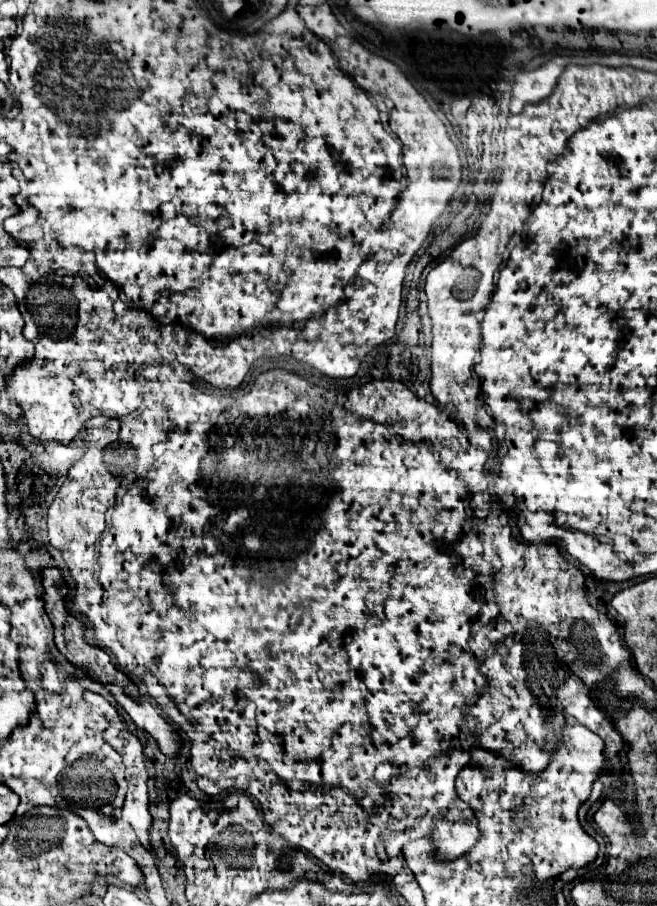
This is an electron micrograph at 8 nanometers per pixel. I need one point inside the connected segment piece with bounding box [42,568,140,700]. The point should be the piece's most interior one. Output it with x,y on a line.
68,632

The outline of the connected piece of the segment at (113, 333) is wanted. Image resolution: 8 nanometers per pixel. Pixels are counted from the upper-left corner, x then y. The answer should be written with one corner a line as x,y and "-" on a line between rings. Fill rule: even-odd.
86,316
76,320
72,334
66,334
64,338
42,336
36,342
32,364
28,364
28,368
20,366
12,376
8,376
8,396
22,408
34,442
70,444
88,420
88,406
98,406
98,412
110,412
116,416
140,408
142,400
134,378
138,366
130,364
128,352
130,328
124,326
124,346
122,342
114,342
122,340
116,336
122,336
122,324
128,324
128,320
116,322
110,318
-
114,380
118,380
118,388
124,388
118,390
118,396
114,396
114,390
98,390
114,388

